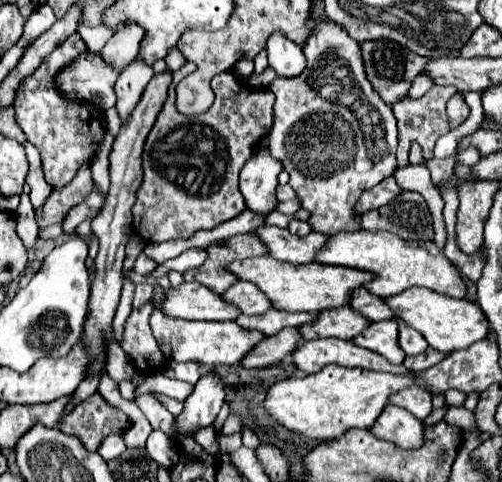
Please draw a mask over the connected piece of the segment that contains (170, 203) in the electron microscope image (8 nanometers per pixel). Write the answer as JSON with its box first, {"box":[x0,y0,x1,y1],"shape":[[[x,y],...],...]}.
{"box":[132,63,274,242],"shape":[[[186,63],[182,69],[174,71],[174,79],[168,91],[168,101],[162,107],[146,143],[142,155],[144,181],[136,191],[136,203],[132,207],[132,229],[145,242],[168,241],[178,237],[192,237],[200,229],[214,229],[216,225],[240,215],[246,209],[246,201],[238,191],[238,173],[252,151],[256,151],[260,139],[268,135],[274,119],[274,93],[270,89],[252,89],[240,83],[230,71],[218,73],[212,79],[212,91],[216,95],[214,105],[196,117],[186,117],[176,111],[176,83],[196,69],[194,63]]]}

